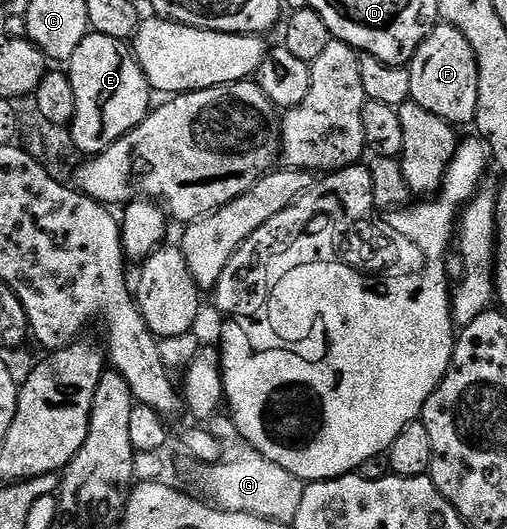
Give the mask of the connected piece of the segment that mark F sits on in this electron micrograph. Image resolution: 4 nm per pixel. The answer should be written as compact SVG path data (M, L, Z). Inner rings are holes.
M445 23L435 25L414 52L408 68L411 102L453 127L469 126L473 122L478 110L478 64L468 39L464 39L456 27Z

